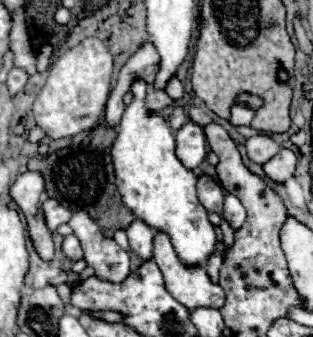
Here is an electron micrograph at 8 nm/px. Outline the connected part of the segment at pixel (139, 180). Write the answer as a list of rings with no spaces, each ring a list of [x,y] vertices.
[[[136,78],[130,92],[132,102],[126,106],[112,146],[116,186],[122,194],[122,202],[136,218],[156,230],[164,230],[186,264],[206,264],[208,254],[216,250],[216,234],[208,220],[208,212],[196,196],[198,176],[178,160],[174,130],[168,120],[146,108],[146,82]]]

